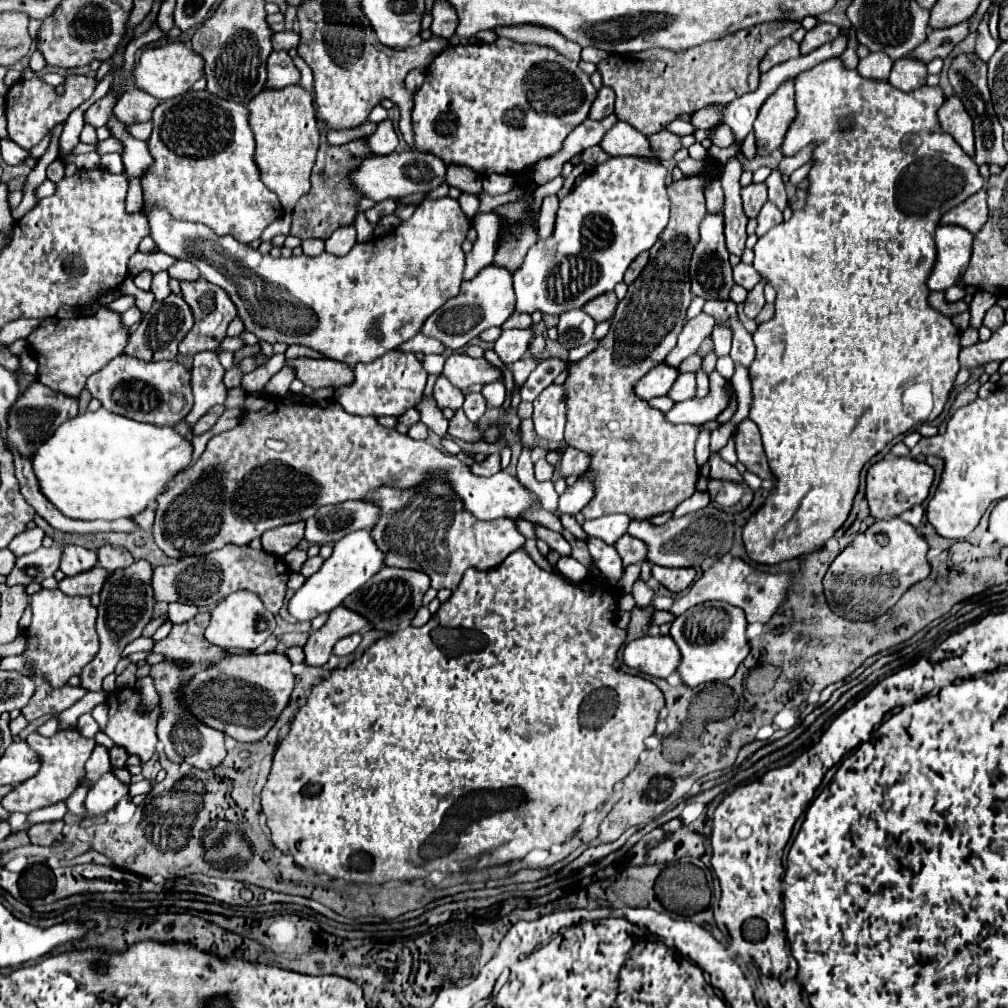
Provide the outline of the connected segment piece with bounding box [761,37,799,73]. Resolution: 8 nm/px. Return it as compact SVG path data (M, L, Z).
M785 37L785 39L781 39L775 47L771 47L771 49L767 51L767 55L765 55L763 61L761 61L761 71L765 73L765 71L769 71L773 65L779 65L779 63L789 61L789 59L793 59L793 57L799 57L799 45L797 45L791 37Z

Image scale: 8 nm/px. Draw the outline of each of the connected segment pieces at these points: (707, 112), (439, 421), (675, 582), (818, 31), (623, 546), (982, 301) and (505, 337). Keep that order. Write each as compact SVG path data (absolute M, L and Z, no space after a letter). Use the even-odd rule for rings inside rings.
M705 107L691 115L691 125L697 129L711 129L721 121L721 107Z
M423 399L419 405L421 409L421 421L431 429L435 431L439 437L445 437L447 435L447 419L443 417L441 409L435 405L433 399Z
M653 565L653 577L665 585L669 591L679 593L683 589L687 589L693 579L695 579L695 569L691 567L681 567L681 569L665 569L665 567L655 567Z
M819 23L815 25L811 31L807 31L805 39L801 41L801 55L807 55L815 49L819 49L821 45L833 41L839 37L839 27L833 23Z
M625 533L615 543L615 549L617 549L624 567L633 563L641 563L641 561L647 559L647 545L641 539L637 539L637 537L629 535L629 533Z
M977 291L975 293L975 297L971 301L971 309L969 309L971 311L971 325L975 329L981 327L981 319L983 319L987 307L991 307L993 303L997 303L997 299L991 293L987 293L987 291Z
M533 327L511 329L511 331L503 331L493 347L495 347L499 359L505 365L511 365L525 355L531 339L533 339Z

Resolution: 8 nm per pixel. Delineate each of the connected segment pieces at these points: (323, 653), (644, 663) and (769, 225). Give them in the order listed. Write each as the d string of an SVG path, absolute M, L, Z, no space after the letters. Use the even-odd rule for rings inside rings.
M335 607L335 611L329 613L327 623L319 629L313 631L307 645L305 645L305 663L307 665L325 665L333 645L351 635L351 633L359 633L361 629L369 627L367 619L363 619L363 615L355 615L355 611L347 609L347 607Z
M647 635L627 643L623 661L651 677L667 679L679 667L679 647L669 635Z
M767 201L765 205L763 205L763 209L761 209L761 213L759 213L759 217L757 217L757 237L761 237L761 235L765 235L765 231L769 231L769 229L773 229L775 225L779 225L783 221L783 215L781 215L781 211L771 203L771 201Z

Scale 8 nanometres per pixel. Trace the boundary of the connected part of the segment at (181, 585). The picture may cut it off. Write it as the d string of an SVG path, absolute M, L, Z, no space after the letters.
M233 543L207 555L183 557L173 565L153 569L153 589L157 601L165 603L179 601L195 607L205 607L219 603L221 599L239 589L247 589L257 593L273 615L277 615L277 611L283 605L287 579L289 579L289 567L283 557L271 555L267 551L255 551L249 545L233 545Z

